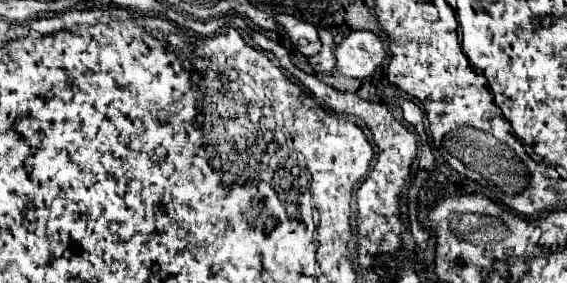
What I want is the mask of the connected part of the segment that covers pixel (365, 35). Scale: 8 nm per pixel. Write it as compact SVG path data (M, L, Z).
M357 30L333 48L333 56L339 74L349 78L365 78L383 62L385 48L373 32Z

